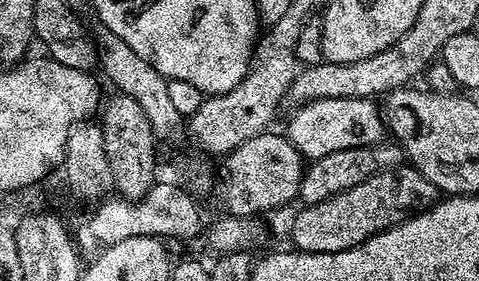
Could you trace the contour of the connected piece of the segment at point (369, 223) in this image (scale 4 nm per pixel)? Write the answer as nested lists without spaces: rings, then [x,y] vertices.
[[[404,163],[395,169],[383,169],[365,183],[341,191],[325,203],[303,205],[300,213],[291,221],[291,241],[300,253],[332,253],[345,251],[365,243],[373,235],[399,225],[407,218],[423,213],[440,200],[441,194],[421,171]]]

